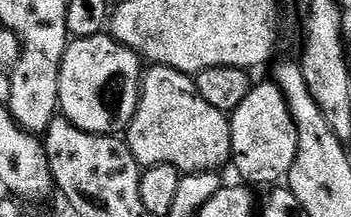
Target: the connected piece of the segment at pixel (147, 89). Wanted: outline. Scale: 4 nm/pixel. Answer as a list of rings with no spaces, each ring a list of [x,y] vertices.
[[[151,64],[144,71],[141,81],[141,91],[139,93],[139,105],[131,119],[131,125],[125,129],[125,139],[129,150],[133,154],[133,158],[137,158],[137,162],[143,168],[152,168],[153,166],[161,166],[162,164],[171,164],[181,174],[189,172],[219,172],[222,169],[222,164],[225,165],[231,159],[231,122],[228,113],[217,110],[213,106],[209,106],[209,102],[205,102],[205,98],[201,98],[198,92],[195,91],[194,79],[186,72],[178,72],[164,64]]]

